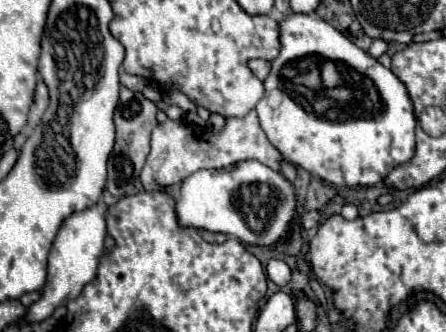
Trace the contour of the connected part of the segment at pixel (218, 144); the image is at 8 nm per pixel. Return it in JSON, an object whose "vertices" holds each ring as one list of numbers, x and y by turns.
{"vertices":[[251,111,245,117,231,117,225,121,225,127,221,133,211,133,201,127,189,125,187,121,165,121,159,123,153,129,151,137,151,153,145,161,145,167,141,171,141,183,145,191,169,191,173,193,175,187,179,187,191,173,199,169,221,169,229,167,239,161,257,159,271,169,279,171,281,153,269,143,265,137,257,113]]}

